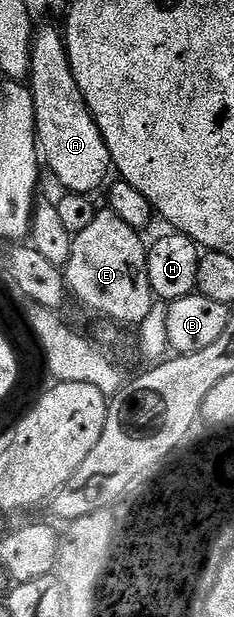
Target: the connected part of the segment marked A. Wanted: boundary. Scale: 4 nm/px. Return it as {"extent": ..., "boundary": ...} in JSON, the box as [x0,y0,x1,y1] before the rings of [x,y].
{"extent":[29,25,113,195],"boundary":[[[40,25],[36,29],[31,40],[29,89],[33,96],[35,140],[39,143],[42,165],[51,169],[52,176],[64,186],[64,191],[89,195],[94,195],[95,190],[102,191],[108,181],[107,173],[113,170],[109,148],[101,136],[101,128],[97,128],[87,110],[81,88],[77,88],[69,64],[65,34],[60,27],[58,30],[55,26]]]}

